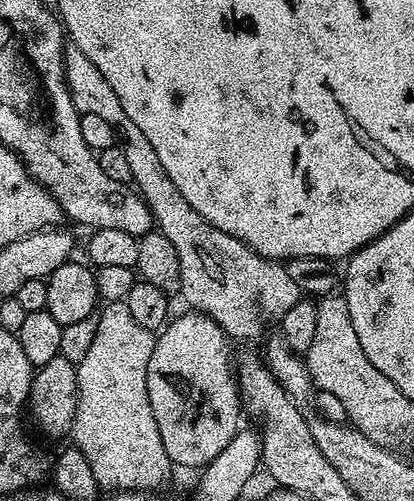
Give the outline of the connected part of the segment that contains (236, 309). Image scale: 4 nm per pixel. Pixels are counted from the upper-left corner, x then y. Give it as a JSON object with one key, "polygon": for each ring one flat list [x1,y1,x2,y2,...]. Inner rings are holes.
{"polygon":[[69,46,64,53,64,77,68,81,68,89,72,92,72,100,81,115,100,112,105,121,117,131,119,138,126,144,132,183,143,195,153,216,158,217,159,230,174,241,174,249,180,254,182,265,181,292,196,291,200,299,204,299,203,314,215,321,224,330,224,334,236,339,248,339,263,329,264,323,278,321,294,305,302,301,302,294,297,282,290,277,283,262,264,259,257,251,251,251,246,244,232,239,230,233,210,225,198,212,174,189,174,181,166,177,166,169,162,169,162,161,158,161,150,141,126,117,126,109,122,109,122,101,114,94,114,89,98,73,94,61,82,53,82,49]]}

